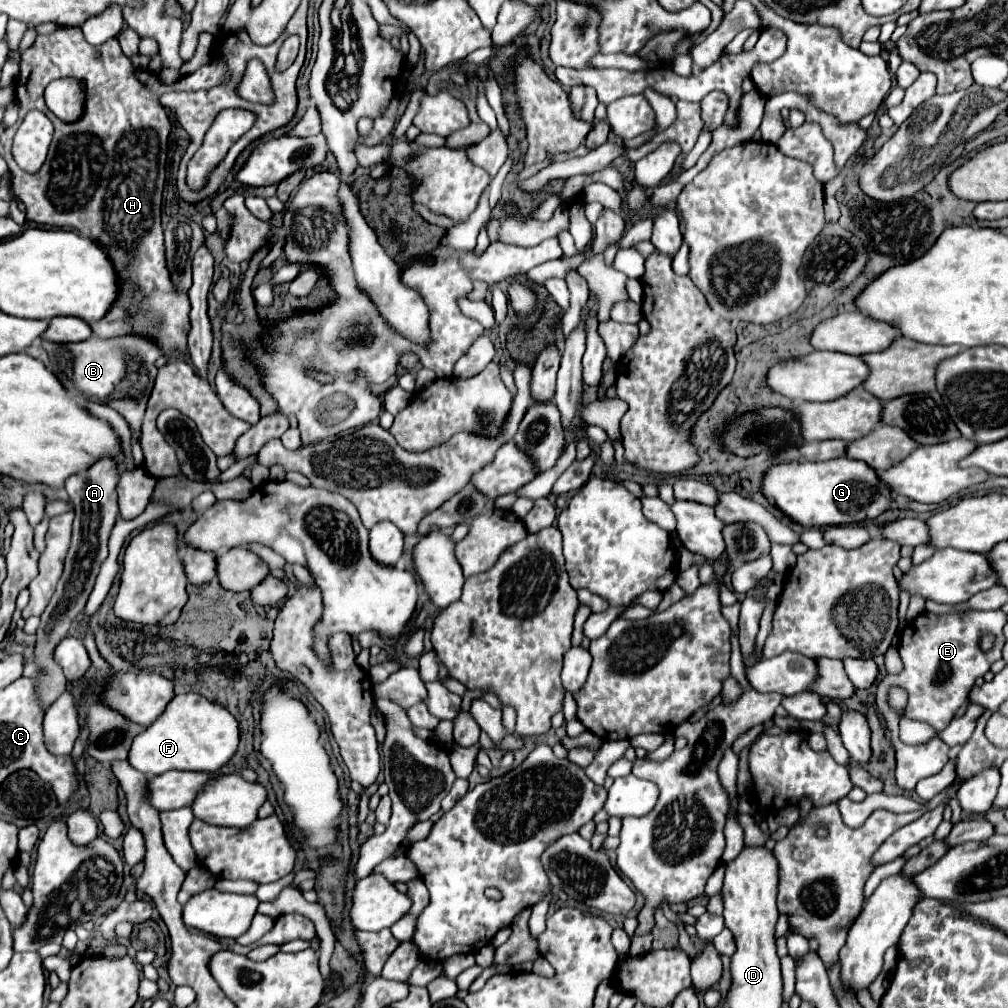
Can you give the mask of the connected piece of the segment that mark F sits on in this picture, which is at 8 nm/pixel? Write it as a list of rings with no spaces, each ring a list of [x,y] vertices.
[[[188,692],[174,696],[164,714],[134,738],[128,760],[146,776],[168,770],[216,772],[236,754],[238,738],[238,722],[224,706],[208,702],[196,692]]]

